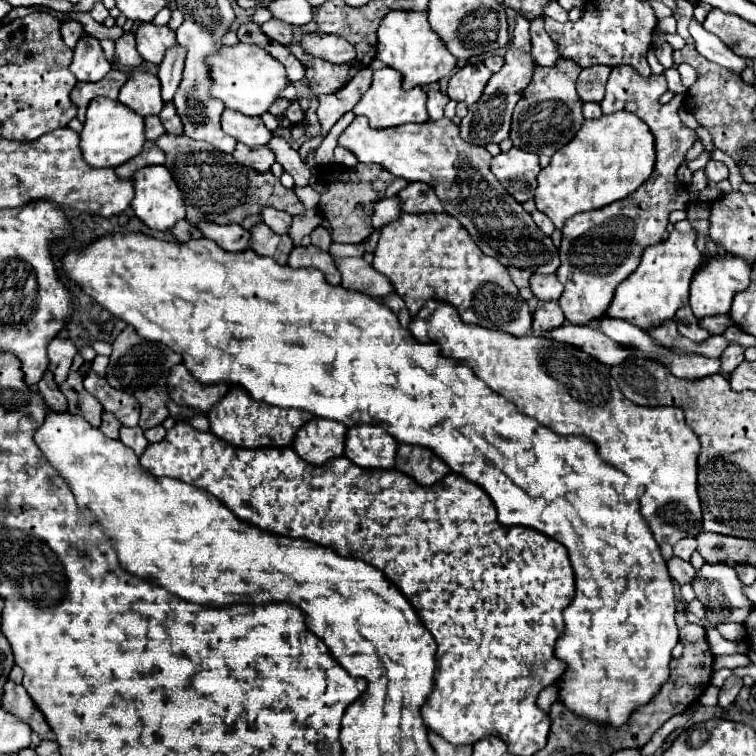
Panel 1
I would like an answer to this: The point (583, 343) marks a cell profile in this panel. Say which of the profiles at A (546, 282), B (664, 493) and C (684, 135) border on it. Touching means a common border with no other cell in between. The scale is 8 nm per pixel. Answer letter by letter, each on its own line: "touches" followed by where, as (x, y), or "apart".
A: apart
B: touches (577, 348)
C: touches (578, 324)

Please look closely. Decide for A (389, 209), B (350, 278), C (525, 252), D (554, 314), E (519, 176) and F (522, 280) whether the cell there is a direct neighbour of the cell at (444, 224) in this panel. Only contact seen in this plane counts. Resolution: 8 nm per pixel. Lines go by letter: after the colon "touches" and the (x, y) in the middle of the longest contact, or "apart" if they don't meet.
A: touches (391, 221)
B: touches (384, 276)
C: touches (475, 241)
D: touches (531, 322)
E: apart
F: touches (512, 279)

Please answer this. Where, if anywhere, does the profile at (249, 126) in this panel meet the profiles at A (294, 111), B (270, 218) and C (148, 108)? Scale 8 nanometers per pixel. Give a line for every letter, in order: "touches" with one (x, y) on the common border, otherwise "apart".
A: apart
B: apart
C: apart

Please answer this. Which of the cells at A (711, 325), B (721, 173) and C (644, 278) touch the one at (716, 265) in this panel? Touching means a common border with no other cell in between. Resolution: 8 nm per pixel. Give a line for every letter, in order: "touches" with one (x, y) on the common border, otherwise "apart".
A: touches (713, 315)
B: apart
C: touches (691, 277)

